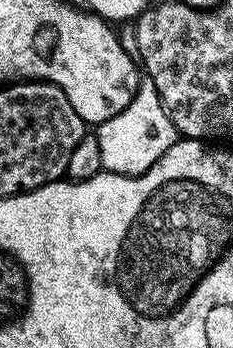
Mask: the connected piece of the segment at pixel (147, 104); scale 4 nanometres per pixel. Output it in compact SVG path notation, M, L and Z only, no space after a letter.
M147 77L138 82L137 92L131 105L127 105L123 113L115 113L115 117L96 124L95 134L99 143L99 156L102 157L101 166L106 172L115 175L141 175L147 169L151 169L151 165L155 165L155 161L159 161L159 157L163 157L163 153L167 153L167 149L171 149L171 145L179 138L177 127L161 104L155 85Z

